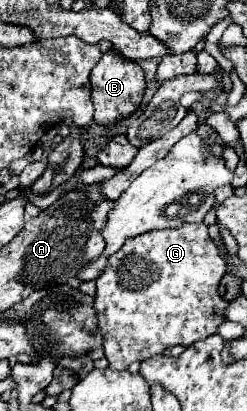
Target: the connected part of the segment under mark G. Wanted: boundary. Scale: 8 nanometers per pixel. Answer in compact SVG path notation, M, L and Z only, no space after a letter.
M181 224L179 228L151 230L133 238L127 238L119 252L111 254L103 274L97 278L95 312L99 328L103 332L105 358L115 370L125 370L131 362L141 362L175 344L189 346L215 334L217 326L225 320L227 302L219 294L219 282L225 274L225 262L219 256L215 242L207 234L207 226Z

